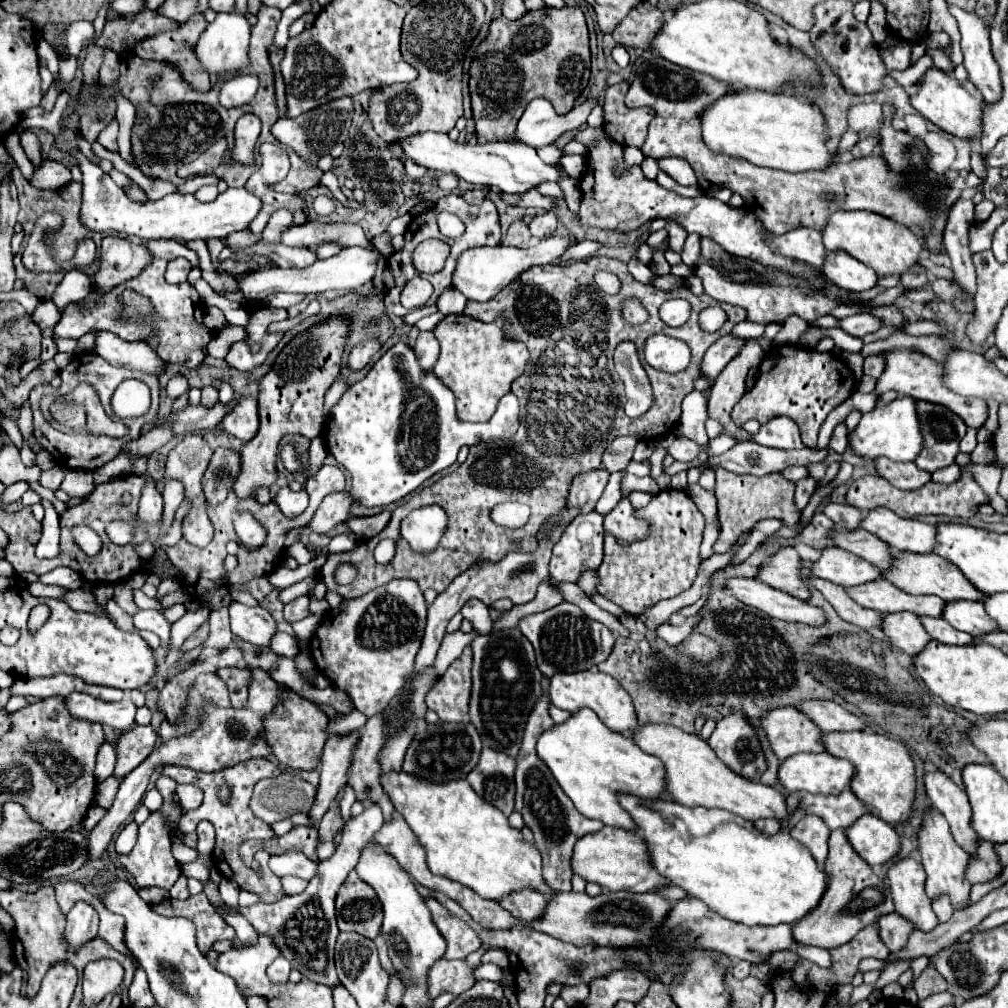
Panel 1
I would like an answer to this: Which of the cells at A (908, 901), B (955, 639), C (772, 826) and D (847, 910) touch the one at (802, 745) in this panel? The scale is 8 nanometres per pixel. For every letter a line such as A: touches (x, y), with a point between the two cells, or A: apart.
A: apart
B: apart
C: apart
D: apart

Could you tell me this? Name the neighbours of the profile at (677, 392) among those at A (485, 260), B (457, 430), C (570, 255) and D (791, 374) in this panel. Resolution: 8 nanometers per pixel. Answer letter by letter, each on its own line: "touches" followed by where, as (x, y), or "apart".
A: touches (510, 282)
B: touches (519, 416)
C: touches (576, 261)
D: apart

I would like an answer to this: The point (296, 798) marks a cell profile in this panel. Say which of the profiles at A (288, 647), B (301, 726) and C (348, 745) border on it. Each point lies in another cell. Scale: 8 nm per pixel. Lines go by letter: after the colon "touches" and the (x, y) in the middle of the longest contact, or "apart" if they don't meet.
A: apart
B: touches (290, 770)
C: touches (313, 801)

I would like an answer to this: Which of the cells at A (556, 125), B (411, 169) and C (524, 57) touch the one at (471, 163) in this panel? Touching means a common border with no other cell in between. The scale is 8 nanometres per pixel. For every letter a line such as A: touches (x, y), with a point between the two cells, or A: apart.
A: touches (521, 143)
B: touches (416, 162)
C: touches (493, 141)

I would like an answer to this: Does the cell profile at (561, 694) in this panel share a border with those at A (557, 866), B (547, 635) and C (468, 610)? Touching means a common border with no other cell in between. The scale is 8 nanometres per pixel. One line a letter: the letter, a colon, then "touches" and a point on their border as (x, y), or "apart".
A: touches (548, 692)
B: touches (573, 672)
C: apart

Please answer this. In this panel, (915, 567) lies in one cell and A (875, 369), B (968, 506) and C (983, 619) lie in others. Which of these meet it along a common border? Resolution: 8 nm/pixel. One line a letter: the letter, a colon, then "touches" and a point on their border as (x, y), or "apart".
A: apart
B: apart
C: touches (965, 600)

